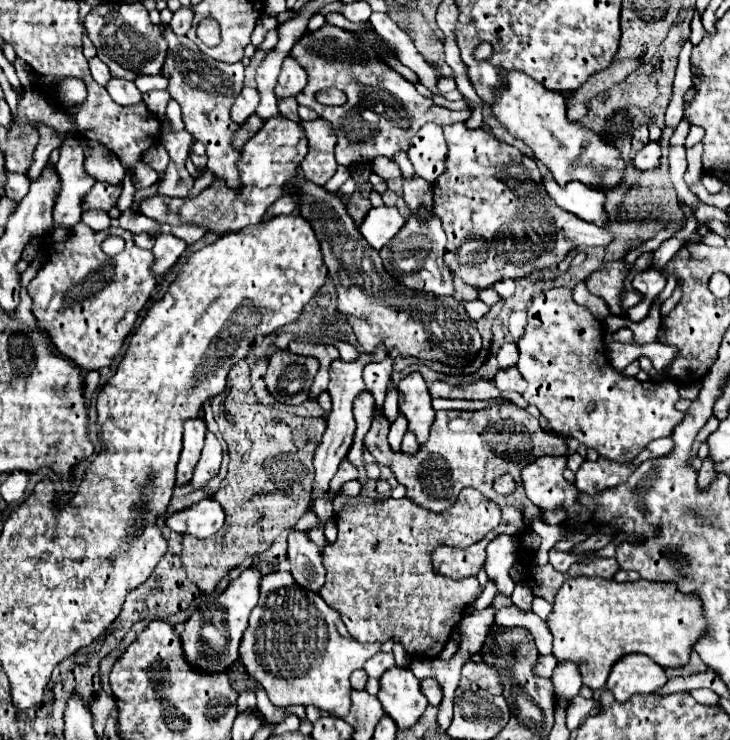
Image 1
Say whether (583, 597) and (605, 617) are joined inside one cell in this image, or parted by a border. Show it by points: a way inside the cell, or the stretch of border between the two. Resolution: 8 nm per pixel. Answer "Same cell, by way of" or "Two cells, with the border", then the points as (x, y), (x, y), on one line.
Same cell, by way of (591, 606)

